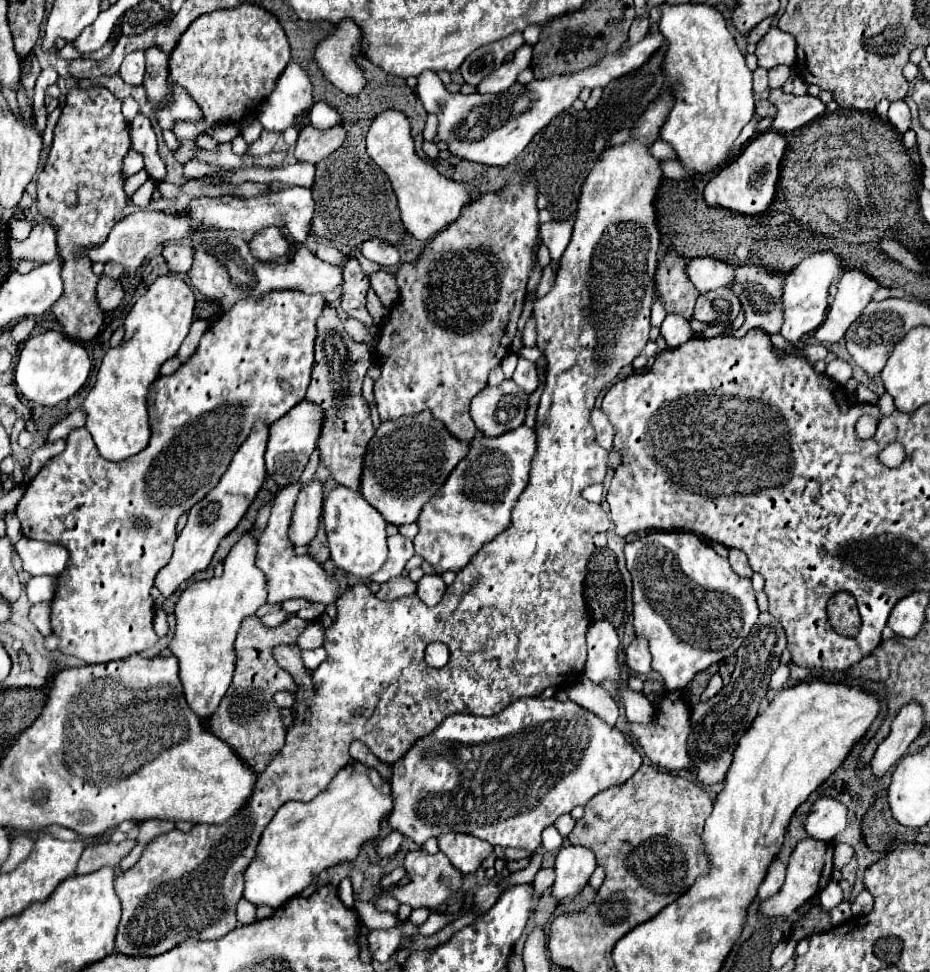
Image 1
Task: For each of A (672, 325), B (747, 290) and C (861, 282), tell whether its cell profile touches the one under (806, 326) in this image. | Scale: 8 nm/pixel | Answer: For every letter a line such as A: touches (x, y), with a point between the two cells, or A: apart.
A: apart
B: touches (782, 304)
C: touches (822, 322)

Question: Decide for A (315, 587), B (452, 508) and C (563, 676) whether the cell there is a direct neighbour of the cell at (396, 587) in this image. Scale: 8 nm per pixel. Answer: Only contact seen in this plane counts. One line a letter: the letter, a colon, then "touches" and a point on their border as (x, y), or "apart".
A: apart
B: apart
C: touches (392, 600)

